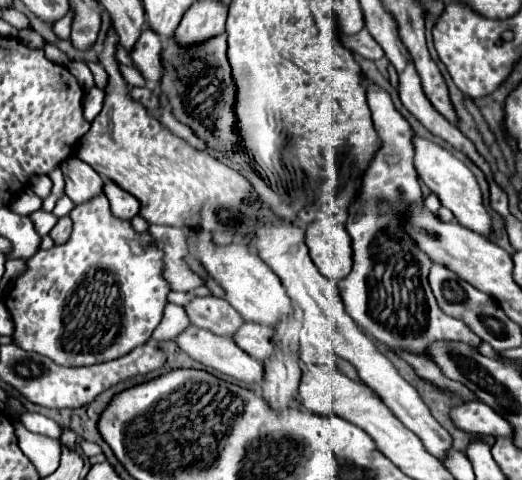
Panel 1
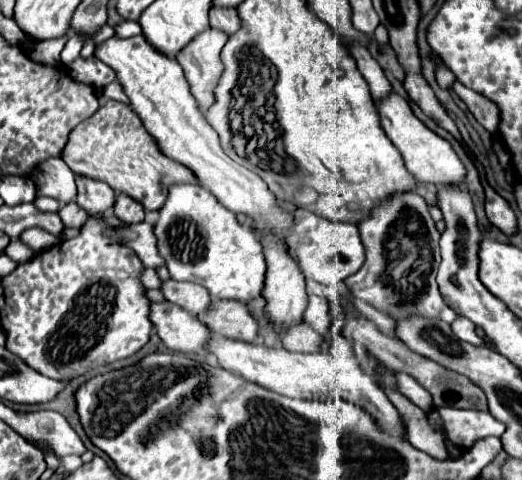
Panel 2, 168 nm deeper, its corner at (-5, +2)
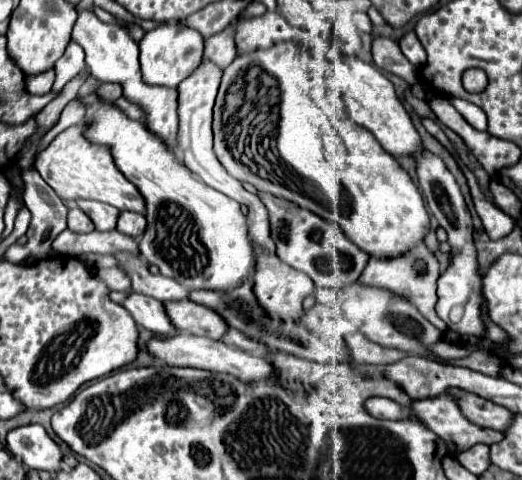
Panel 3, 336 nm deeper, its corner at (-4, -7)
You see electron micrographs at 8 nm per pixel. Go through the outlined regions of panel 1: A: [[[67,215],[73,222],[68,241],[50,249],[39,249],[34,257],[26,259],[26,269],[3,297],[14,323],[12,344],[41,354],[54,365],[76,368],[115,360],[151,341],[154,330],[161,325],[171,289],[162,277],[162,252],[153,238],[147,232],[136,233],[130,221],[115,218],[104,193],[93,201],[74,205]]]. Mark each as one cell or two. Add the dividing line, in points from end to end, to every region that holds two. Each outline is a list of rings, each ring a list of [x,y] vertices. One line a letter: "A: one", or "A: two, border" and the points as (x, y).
A: one

